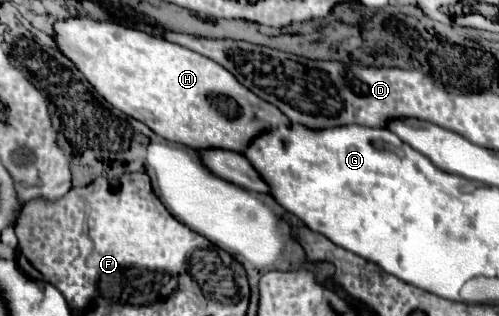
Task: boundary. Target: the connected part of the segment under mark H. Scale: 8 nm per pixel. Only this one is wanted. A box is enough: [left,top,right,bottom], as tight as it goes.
[56,17,290,153]

